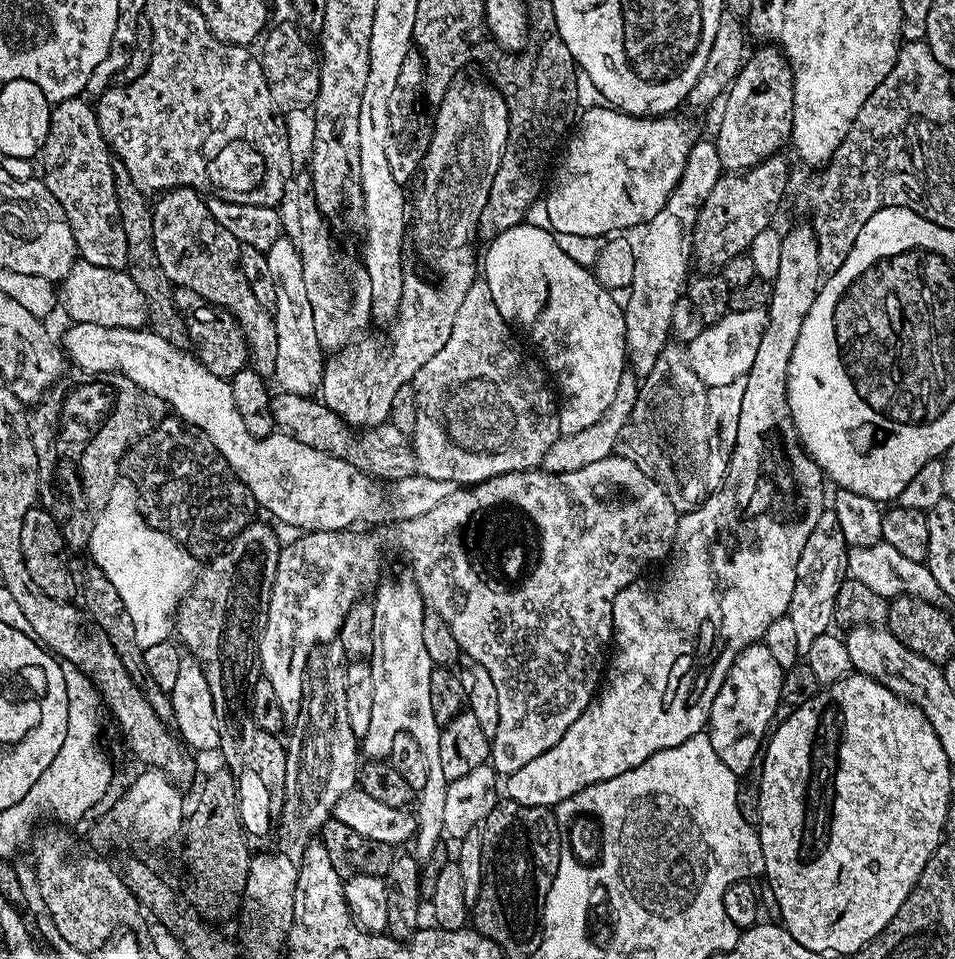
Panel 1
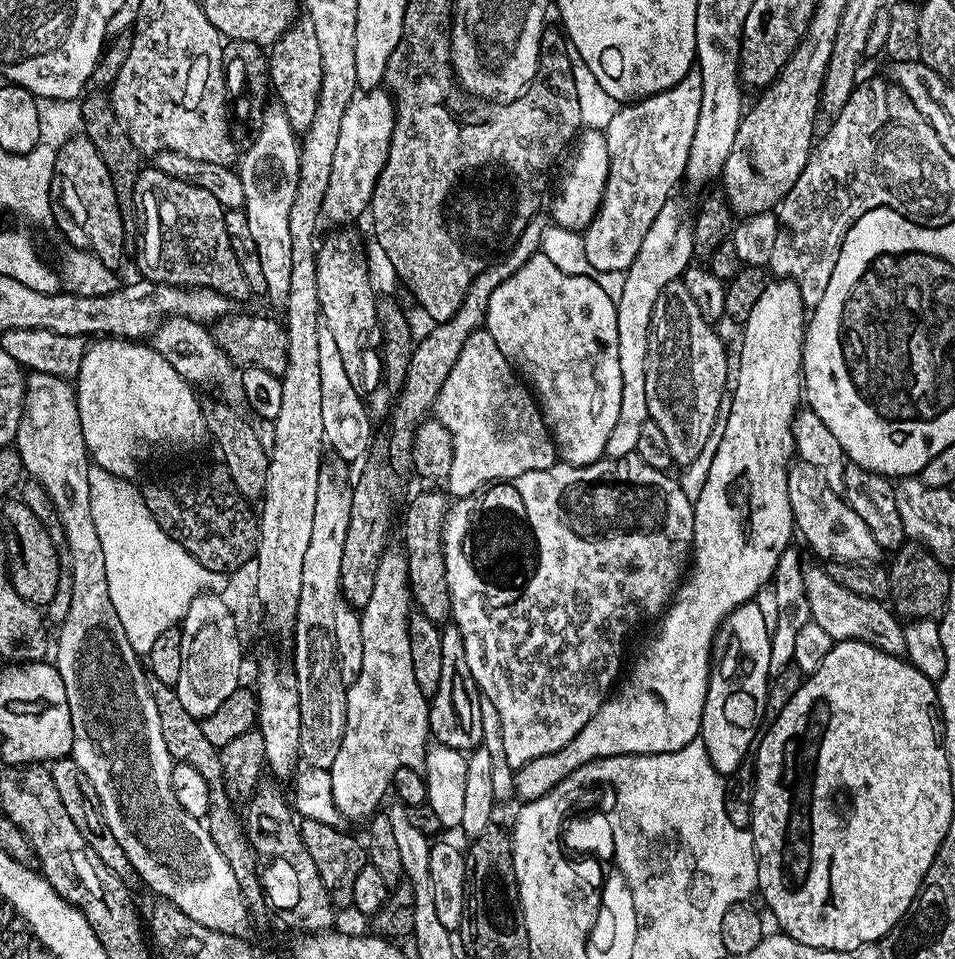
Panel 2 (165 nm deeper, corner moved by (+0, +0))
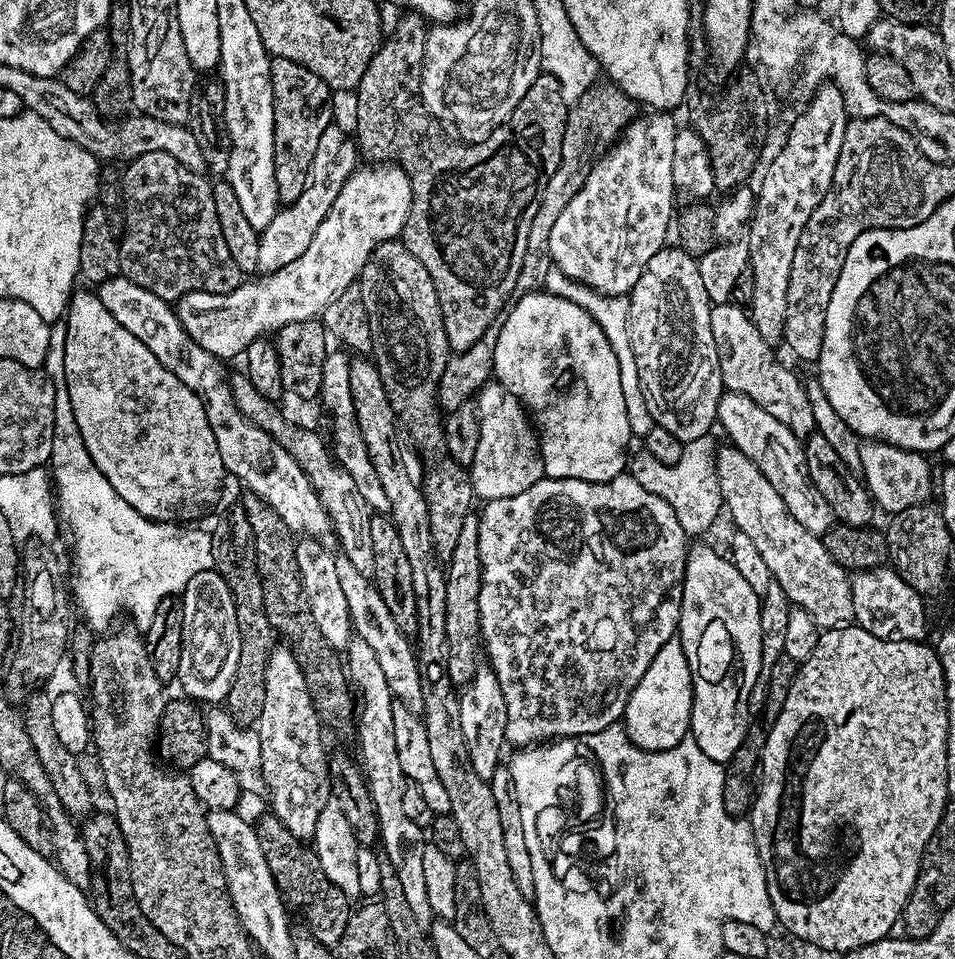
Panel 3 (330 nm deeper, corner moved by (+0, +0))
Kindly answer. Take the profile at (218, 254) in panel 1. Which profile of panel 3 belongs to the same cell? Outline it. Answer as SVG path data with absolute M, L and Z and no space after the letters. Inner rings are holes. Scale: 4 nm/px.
M155 152L154 154L142 154L142 158L134 158L127 161L128 168L119 177L120 189L124 195L124 230L119 237L120 241L120 275L125 276L130 282L142 286L142 290L150 290L158 294L158 298L169 302L181 300L186 294L191 292L213 292L214 294L226 294L240 287L242 274L238 270L238 262L230 258L230 249L222 239L222 226L218 226L218 213L214 210L214 198L212 197L212 184L204 181L205 178L199 172L191 172L178 158L170 158L170 154L165 152Z

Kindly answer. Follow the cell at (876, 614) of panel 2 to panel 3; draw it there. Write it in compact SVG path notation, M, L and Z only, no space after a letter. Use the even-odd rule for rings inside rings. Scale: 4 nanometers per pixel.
M731 446L721 447L715 454L715 474L727 514L732 515L735 527L754 542L766 566L770 566L773 580L782 586L789 601L804 610L820 630L847 625L854 617L852 581L845 568L830 558L823 539L806 530L786 510L782 494L766 482L766 474L746 454Z

